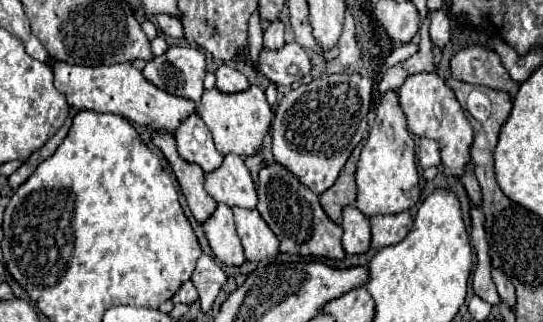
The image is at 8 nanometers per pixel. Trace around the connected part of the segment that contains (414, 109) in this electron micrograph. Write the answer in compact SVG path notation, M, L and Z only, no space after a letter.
M417 73L405 79L399 87L399 103L407 117L407 127L417 137L429 137L441 145L441 161L447 175L463 175L469 163L469 145L473 143L473 129L455 99L455 93L447 87L445 79L437 73Z

